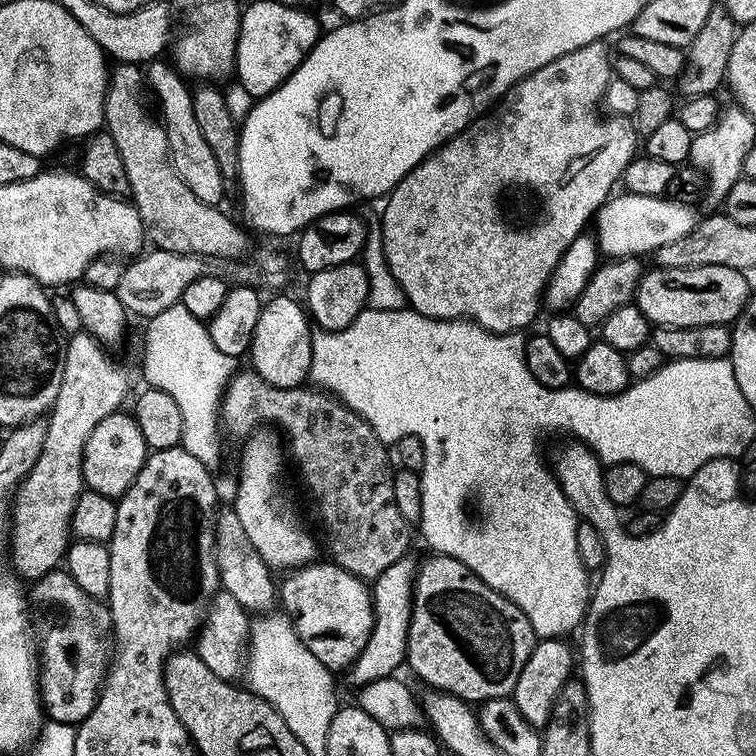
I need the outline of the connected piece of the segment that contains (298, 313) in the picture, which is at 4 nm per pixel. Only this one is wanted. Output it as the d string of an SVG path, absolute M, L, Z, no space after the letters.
M276 294L272 301L265 303L258 314L258 326L254 326L254 338L250 349L252 356L251 367L266 382L270 382L279 388L298 388L309 379L312 371L312 334L313 325L310 323L310 317L306 311L305 305L300 304L291 295Z

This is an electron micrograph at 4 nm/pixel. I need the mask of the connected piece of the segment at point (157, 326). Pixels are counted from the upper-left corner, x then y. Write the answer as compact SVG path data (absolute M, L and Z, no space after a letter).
M182 303L170 306L170 310L162 310L162 314L151 317L147 321L148 333L144 336L144 376L147 383L153 388L166 390L174 402L178 402L178 411L182 414L182 446L198 462L202 462L209 468L215 469L215 464L220 460L220 428L222 429L222 401L228 381L238 371L237 357L230 354L222 354L218 346L208 333L208 325L198 319Z

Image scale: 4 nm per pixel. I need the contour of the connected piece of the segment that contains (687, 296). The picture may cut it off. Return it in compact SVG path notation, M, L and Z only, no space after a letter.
M694 266L693 268L661 268L653 267L653 272L645 271L640 277L640 285L636 287L635 304L642 310L642 314L646 314L646 318L653 326L662 328L693 328L694 326L714 326L715 324L735 325L736 319L744 314L744 307L748 305L748 297L750 289L748 289L748 280L743 271L730 266Z

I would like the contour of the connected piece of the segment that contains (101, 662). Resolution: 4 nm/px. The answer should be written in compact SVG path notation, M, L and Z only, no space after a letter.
M53 570L45 576L41 576L39 580L31 585L32 600L30 596L30 612L34 617L34 628L40 631L40 640L38 636L38 687L40 690L40 698L42 701L43 711L46 713L49 721L58 723L68 723L78 726L90 714L90 710L94 710L96 698L100 695L102 681L106 675L106 665L110 660L110 629L112 627L112 617L108 615L108 609L99 600L95 600L90 594L86 594L86 590L82 590L78 586L78 582L74 582L74 578L67 570Z

